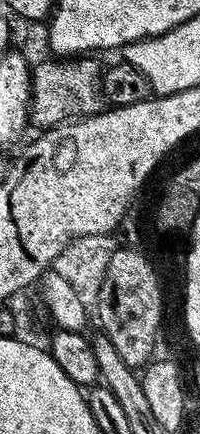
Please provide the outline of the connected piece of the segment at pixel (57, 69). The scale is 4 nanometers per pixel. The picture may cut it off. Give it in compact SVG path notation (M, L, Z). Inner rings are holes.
M47 58L32 68L30 74L30 119L29 123L38 130L56 128L60 124L68 124L72 120L83 120L86 116L94 116L103 111L102 95L103 65L98 65L94 58Z

